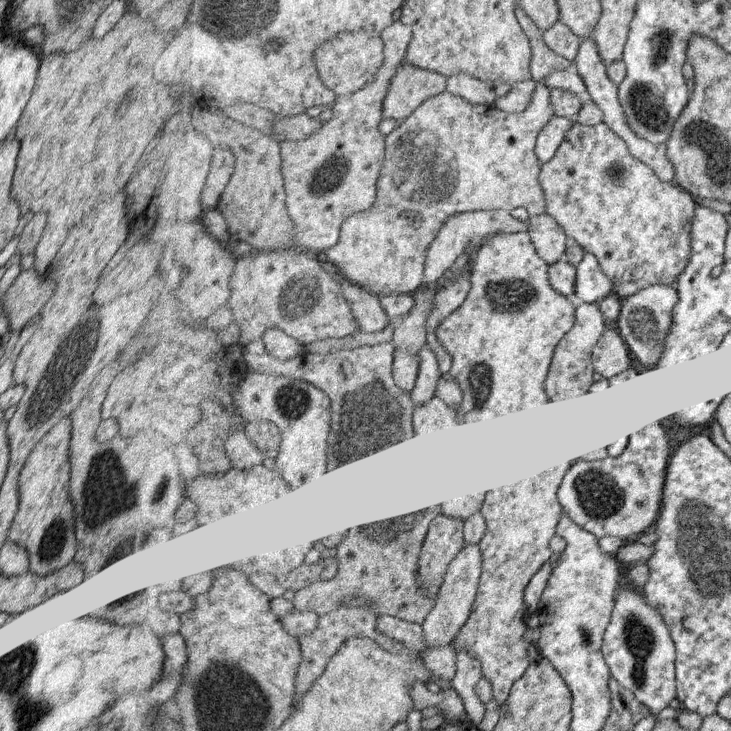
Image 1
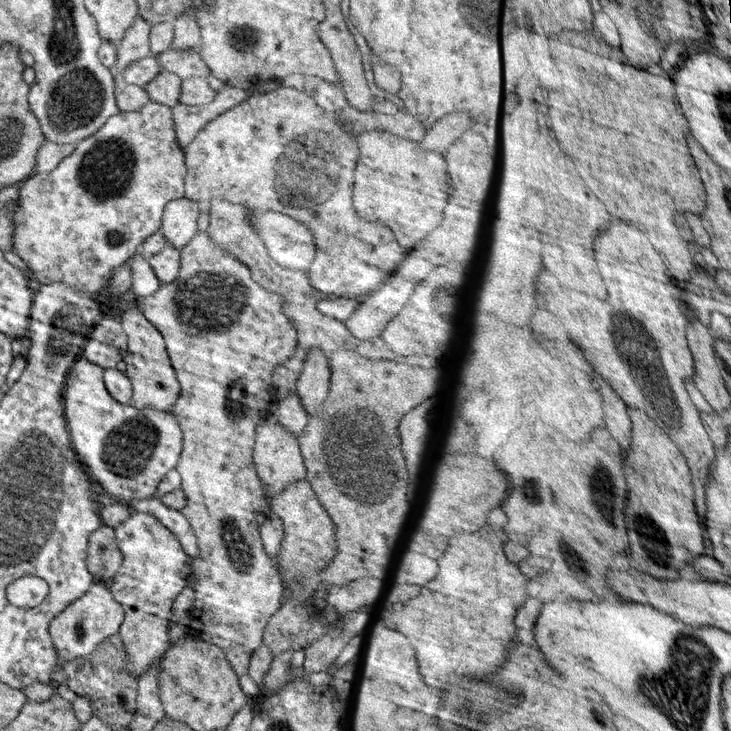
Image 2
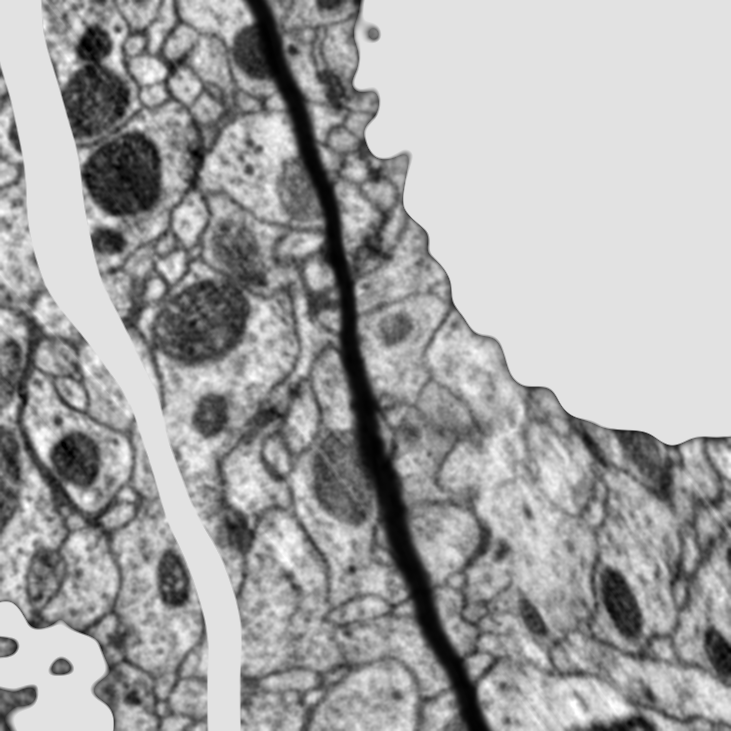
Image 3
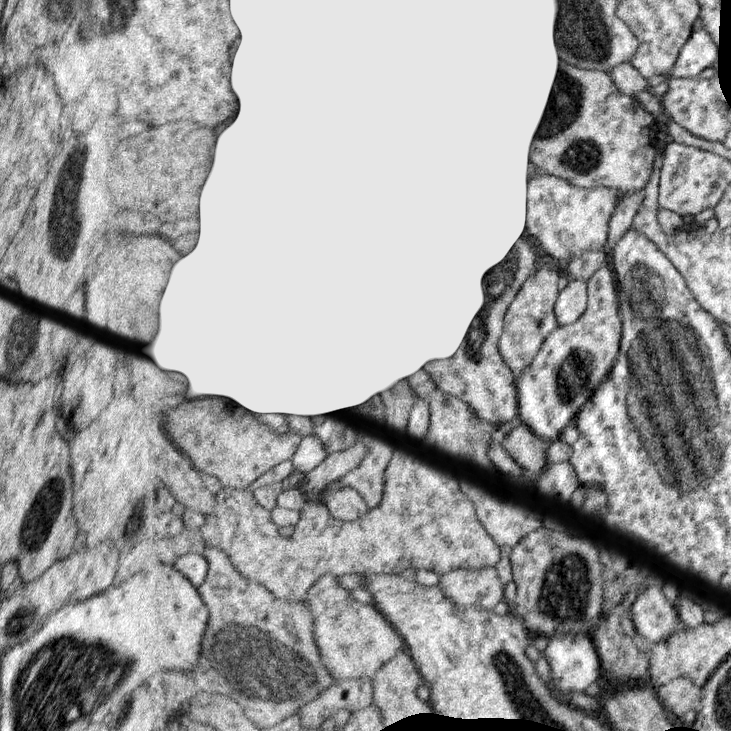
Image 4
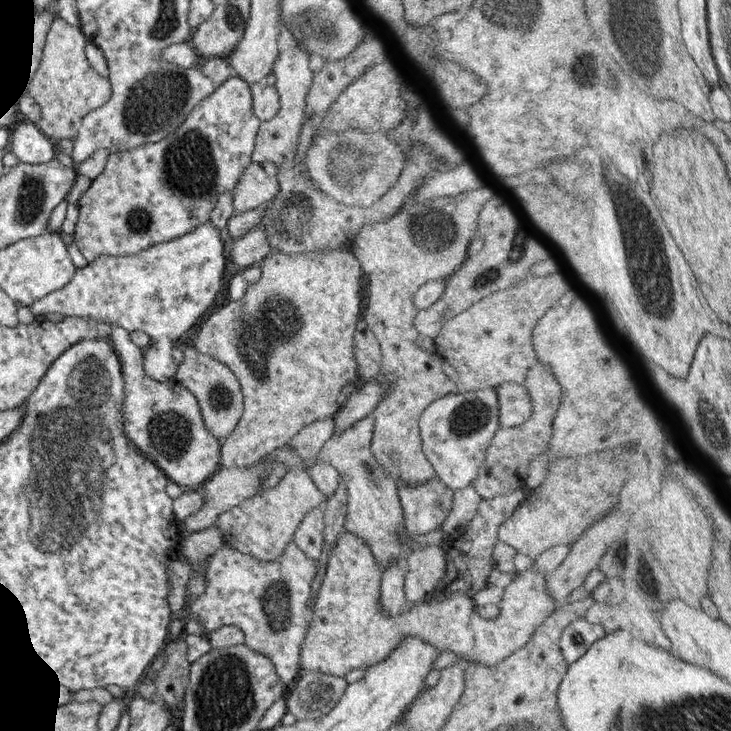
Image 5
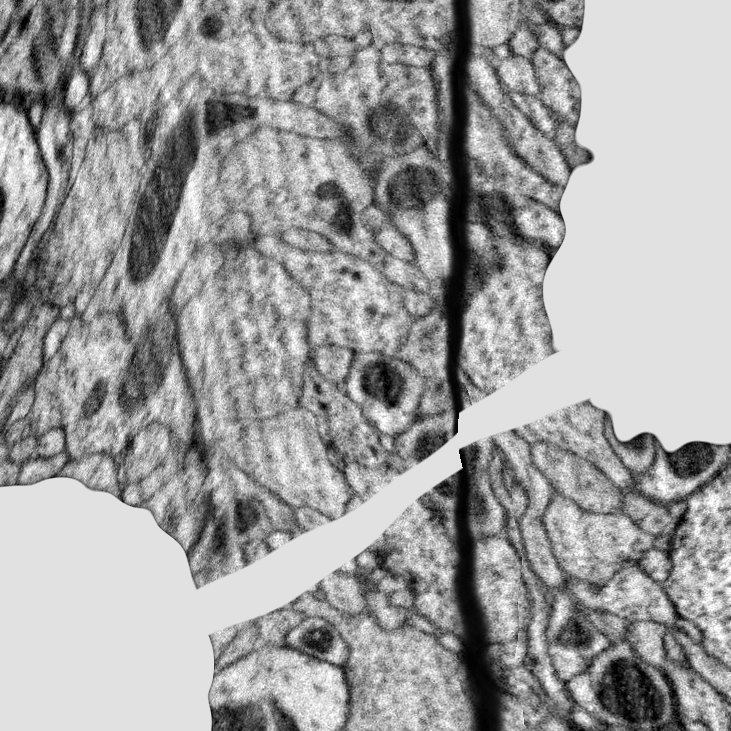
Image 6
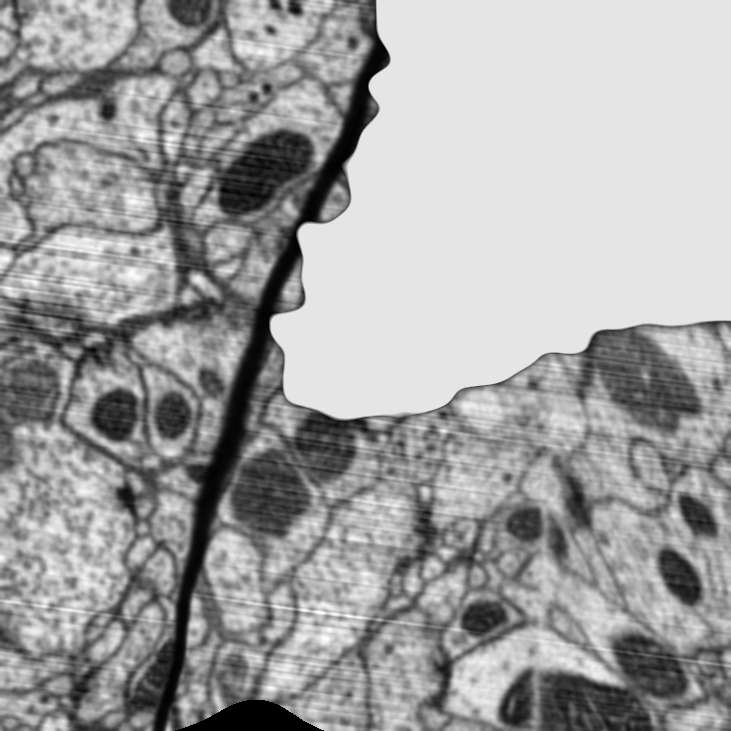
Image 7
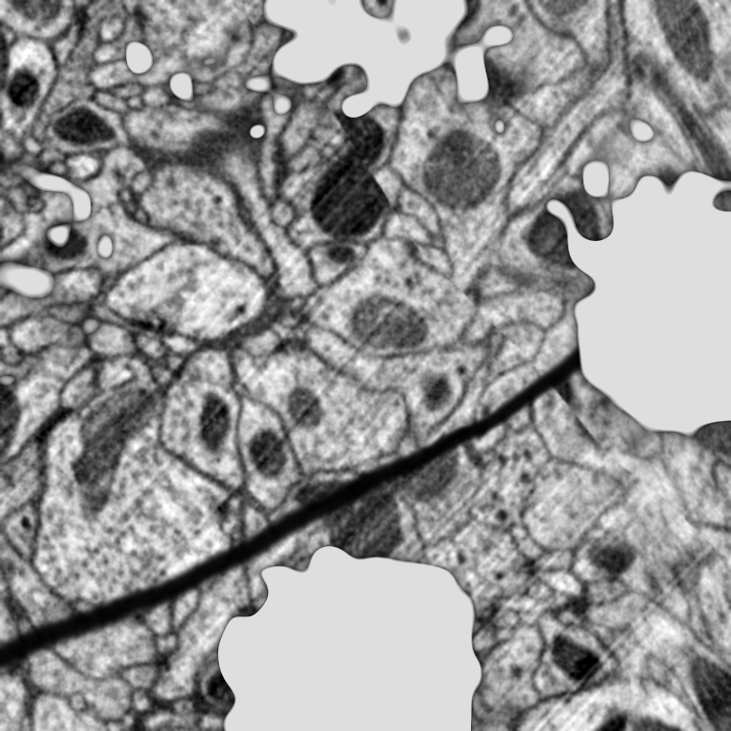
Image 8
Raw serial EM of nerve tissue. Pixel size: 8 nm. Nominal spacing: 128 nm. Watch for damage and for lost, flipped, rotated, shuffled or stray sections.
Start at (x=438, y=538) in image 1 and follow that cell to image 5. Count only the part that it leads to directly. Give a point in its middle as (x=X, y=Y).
(x=348, y=631)

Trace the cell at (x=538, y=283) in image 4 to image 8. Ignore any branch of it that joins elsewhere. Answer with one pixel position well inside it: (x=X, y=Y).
(x=270, y=465)

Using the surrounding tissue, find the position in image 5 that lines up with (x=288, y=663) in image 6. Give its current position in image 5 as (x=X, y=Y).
(x=603, y=660)

